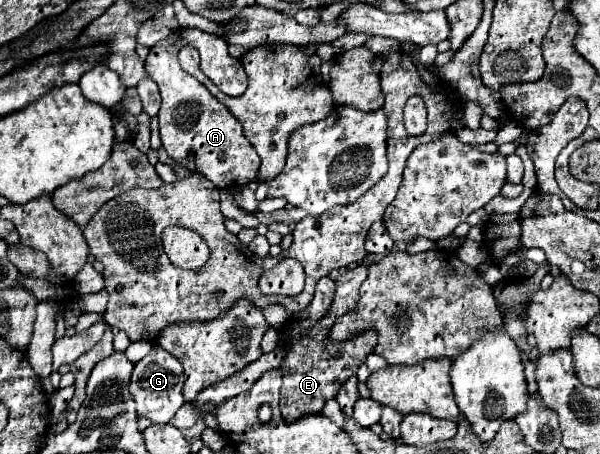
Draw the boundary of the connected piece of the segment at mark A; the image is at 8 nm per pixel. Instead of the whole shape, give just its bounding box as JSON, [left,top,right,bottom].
[147,41,259,189]

